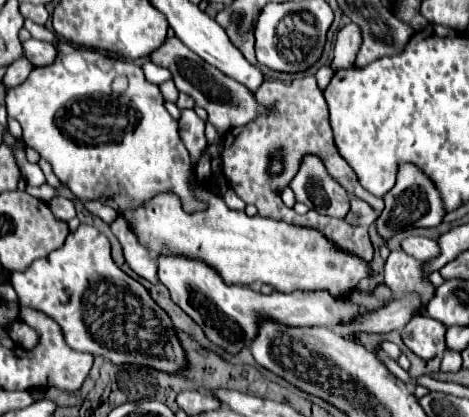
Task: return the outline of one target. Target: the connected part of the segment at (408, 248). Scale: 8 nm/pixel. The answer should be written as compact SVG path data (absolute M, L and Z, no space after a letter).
M409 236L401 242L401 250L417 260L431 260L431 256L439 254L439 246L435 240L423 238L423 236Z

